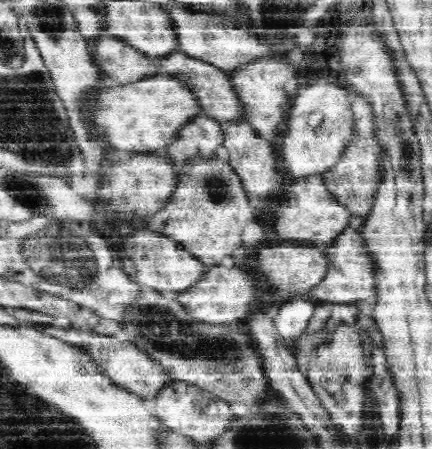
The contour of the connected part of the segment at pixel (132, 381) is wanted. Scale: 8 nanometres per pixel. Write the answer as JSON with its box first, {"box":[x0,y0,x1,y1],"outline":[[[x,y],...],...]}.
{"box":[35,326,175,399],"outline":[[[35,326],[38,330],[46,332],[50,336],[60,338],[66,342],[71,342],[76,346],[84,347],[100,365],[104,366],[110,377],[115,378],[123,387],[139,394],[140,397],[154,399],[162,389],[166,389],[175,381],[172,371],[163,362],[156,360],[144,347],[138,346],[130,341],[120,341],[114,335],[101,335],[84,330],[64,330],[58,326]]]}

